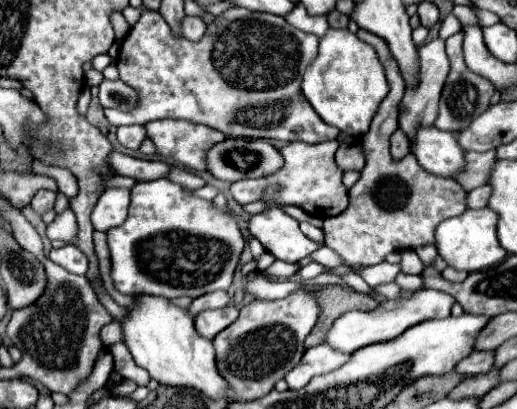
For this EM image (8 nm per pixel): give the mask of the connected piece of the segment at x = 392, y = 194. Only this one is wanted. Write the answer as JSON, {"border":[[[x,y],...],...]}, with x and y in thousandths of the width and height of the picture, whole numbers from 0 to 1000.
{"border":[[[692,73],[696,98],[720,108],[731,127],[739,161],[747,166],[747,191],[754,205],[750,235],[735,249],[731,274],[720,289],[716,318],[704,333],[708,406],[696,440],[677,460],[673,509],[623,543],[634,606],[642,606],[669,650],[723,650],[743,641],[754,616],[778,616],[789,606],[809,606],[820,597],[839,597],[839,562],[855,538],[890,528],[901,513],[901,469],[874,435],[851,435],[824,421],[805,386],[754,386],[754,333],[770,313],[770,254],[781,235],[785,205],[774,181],[770,152],[758,147],[747,98],[723,88],[720,78]]]}

